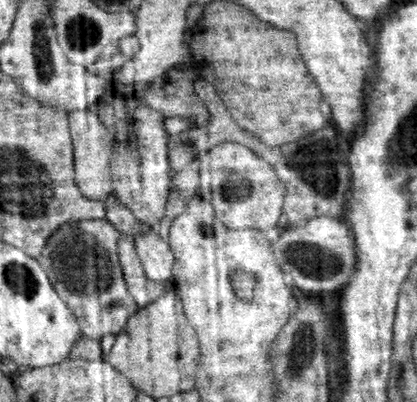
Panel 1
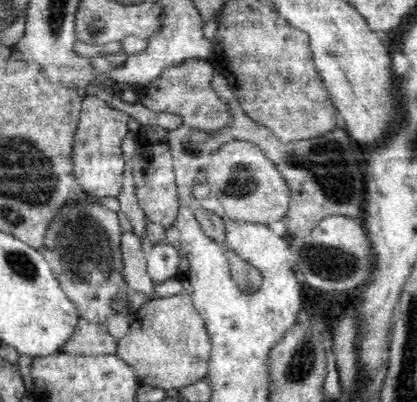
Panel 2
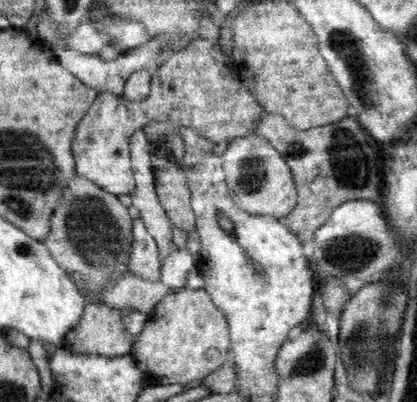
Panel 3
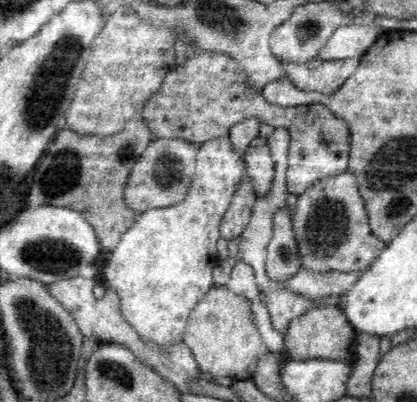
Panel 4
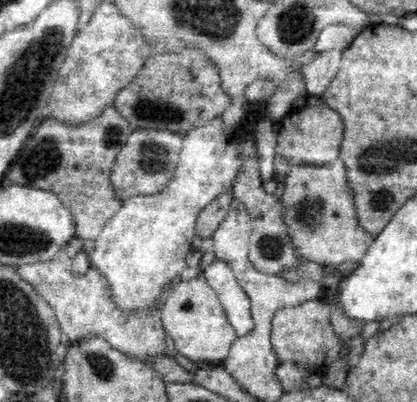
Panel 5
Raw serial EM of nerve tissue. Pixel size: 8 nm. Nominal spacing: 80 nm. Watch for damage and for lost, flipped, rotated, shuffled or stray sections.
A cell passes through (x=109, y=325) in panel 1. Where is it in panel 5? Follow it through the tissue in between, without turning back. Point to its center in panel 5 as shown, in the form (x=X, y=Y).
(x=317, y=206)

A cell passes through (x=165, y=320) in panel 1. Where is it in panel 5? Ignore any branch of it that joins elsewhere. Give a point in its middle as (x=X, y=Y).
(x=191, y=314)

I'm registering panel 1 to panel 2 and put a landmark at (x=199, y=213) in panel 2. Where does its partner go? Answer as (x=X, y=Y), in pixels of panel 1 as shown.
(x=192, y=218)

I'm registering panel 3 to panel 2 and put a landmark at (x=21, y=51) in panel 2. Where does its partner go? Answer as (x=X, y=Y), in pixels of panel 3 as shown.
(x=31, y=44)

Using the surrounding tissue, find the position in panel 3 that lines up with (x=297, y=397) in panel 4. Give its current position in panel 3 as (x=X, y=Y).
(x=116, y=401)

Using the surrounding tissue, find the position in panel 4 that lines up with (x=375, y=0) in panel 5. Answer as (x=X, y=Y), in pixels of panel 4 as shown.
(x=384, y=5)

